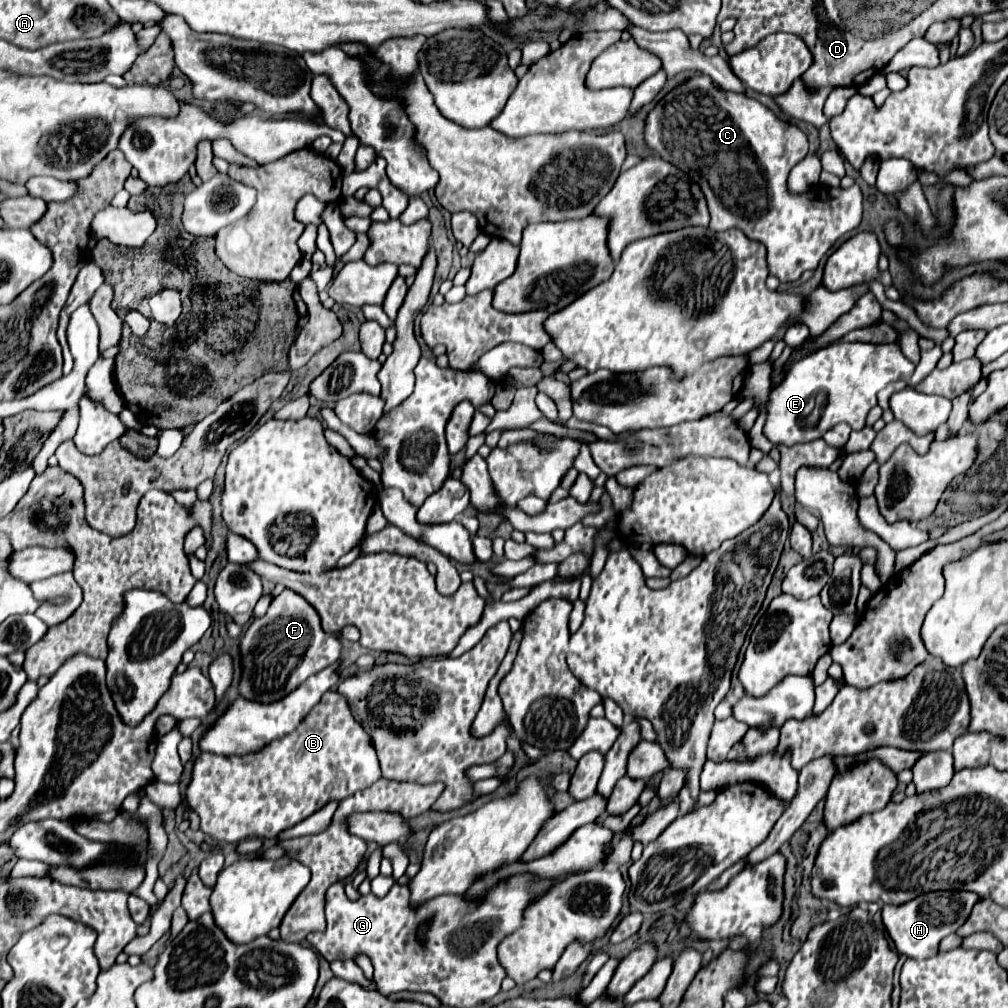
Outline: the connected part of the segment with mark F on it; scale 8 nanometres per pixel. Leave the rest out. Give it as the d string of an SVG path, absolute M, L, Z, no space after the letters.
M283 590L273 598L269 610L261 618L253 618L247 632L239 640L241 680L239 696L253 702L275 702L299 688L311 674L333 664L341 656L341 640L325 634L317 610L297 592Z

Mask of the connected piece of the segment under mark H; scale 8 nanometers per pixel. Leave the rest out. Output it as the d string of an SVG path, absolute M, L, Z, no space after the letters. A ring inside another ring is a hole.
M961 890L921 894L901 906L883 906L881 910L883 926L891 936L899 954L905 954L907 958L915 958L915 960L927 960L939 952L939 942L945 936L957 932L957 928L969 918L971 908L977 900L979 900L977 894L961 892Z

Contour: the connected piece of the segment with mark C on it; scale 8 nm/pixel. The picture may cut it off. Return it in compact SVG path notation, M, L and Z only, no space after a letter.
M699 74L689 78L675 92L685 96L685 114L681 106L673 106L673 94L659 102L647 116L645 140L667 162L689 174L703 190L711 214L709 228L715 232L739 228L749 240L761 242L767 248L769 274L775 274L779 282L795 282L805 270L815 270L823 254L849 230L857 228L863 212L863 194L857 184L851 188L831 188L817 184L813 190L793 194L787 188L787 176L791 168L807 156L807 136L795 126L783 124L769 108L745 94L729 94L719 90L711 78Z

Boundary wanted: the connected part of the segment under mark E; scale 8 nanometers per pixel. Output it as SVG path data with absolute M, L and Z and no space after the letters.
M853 342L853 344L835 344L823 350L817 350L815 354L809 354L807 358L793 364L787 378L779 386L773 388L769 394L769 402L765 406L767 420L763 434L769 438L773 446L793 446L799 442L811 442L815 438L821 438L831 426L839 422L847 422L853 430L865 428L865 418L869 410L877 404L877 392L885 388L887 384L895 380L905 380L913 374L915 364L909 362L903 354L899 344L867 344L867 342Z

